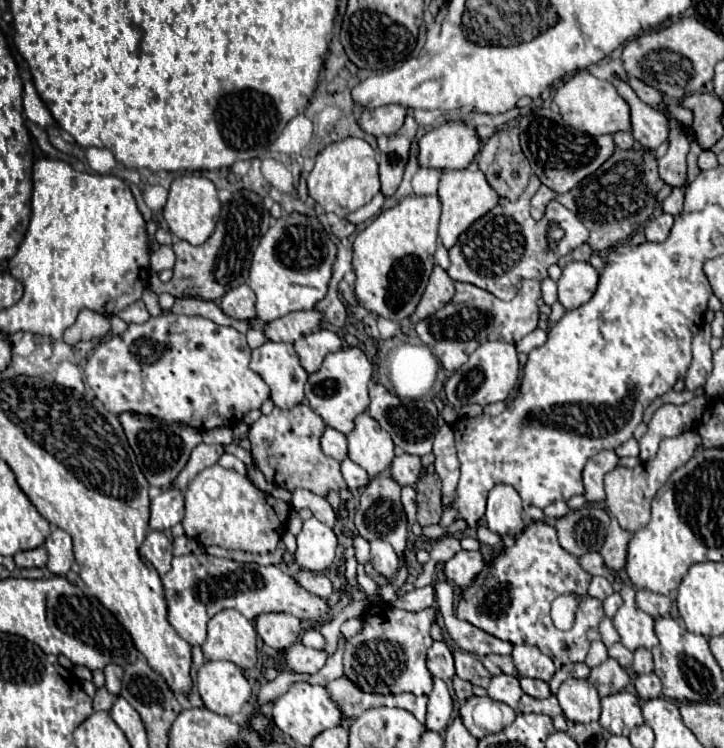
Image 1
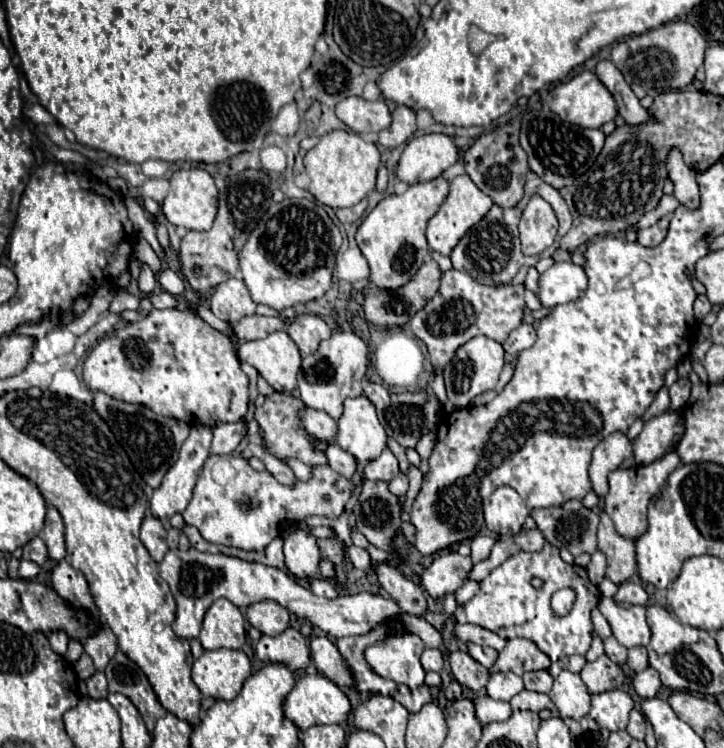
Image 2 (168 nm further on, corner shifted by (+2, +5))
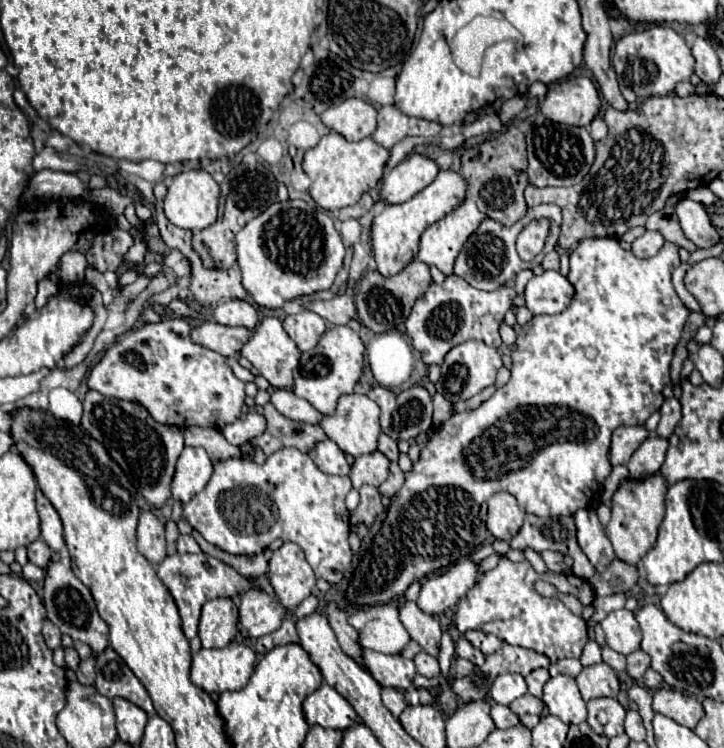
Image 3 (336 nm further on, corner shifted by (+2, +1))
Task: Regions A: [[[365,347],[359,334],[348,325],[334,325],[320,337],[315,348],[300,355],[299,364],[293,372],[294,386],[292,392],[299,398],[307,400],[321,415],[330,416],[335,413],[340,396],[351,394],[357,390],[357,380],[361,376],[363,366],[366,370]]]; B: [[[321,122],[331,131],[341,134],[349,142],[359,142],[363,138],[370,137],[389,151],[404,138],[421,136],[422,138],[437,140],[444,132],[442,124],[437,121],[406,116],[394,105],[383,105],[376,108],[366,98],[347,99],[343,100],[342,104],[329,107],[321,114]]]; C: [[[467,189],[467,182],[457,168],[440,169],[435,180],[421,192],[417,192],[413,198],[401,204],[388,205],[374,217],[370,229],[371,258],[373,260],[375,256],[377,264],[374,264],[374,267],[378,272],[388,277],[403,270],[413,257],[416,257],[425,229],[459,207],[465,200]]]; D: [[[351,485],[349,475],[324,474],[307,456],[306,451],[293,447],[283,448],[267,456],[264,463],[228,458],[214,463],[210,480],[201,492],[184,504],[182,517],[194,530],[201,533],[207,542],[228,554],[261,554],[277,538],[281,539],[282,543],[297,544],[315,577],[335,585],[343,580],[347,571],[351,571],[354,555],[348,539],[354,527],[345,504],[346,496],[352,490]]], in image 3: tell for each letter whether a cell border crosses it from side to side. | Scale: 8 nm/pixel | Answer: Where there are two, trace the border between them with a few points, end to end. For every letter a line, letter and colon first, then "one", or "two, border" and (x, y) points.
A: one
B: two, border (377, 108), (375, 112), (375, 127), (370, 136)
C: one
D: one

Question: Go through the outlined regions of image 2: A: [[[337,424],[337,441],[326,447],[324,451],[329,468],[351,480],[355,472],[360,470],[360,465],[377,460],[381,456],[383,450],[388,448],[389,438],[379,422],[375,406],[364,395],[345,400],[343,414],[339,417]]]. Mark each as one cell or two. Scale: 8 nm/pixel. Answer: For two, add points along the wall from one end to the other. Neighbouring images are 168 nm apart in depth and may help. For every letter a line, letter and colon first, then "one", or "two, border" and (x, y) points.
A: two, border (336, 442), (343, 450), (348, 451), (359, 465)

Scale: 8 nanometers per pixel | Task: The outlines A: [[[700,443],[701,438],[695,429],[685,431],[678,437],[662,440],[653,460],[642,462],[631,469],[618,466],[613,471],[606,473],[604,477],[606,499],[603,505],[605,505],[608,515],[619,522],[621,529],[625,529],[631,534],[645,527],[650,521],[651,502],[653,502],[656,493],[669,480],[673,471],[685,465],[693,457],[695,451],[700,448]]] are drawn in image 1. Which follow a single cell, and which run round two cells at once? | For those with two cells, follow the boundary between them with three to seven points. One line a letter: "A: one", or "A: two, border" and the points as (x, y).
A: one

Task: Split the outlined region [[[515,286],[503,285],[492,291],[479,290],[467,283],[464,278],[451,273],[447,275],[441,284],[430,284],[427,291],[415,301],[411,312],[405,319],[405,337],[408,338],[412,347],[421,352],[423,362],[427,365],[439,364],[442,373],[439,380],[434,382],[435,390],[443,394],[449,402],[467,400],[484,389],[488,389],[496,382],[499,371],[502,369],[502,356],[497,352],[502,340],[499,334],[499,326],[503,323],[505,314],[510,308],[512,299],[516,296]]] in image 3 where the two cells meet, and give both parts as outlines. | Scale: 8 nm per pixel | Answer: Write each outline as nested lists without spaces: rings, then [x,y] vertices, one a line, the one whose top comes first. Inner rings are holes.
[[[451,273],[441,284],[430,284],[423,296],[415,301],[405,319],[405,337],[415,350],[421,352],[427,367],[430,364],[442,365],[447,352],[466,340],[475,339],[497,349],[502,344],[499,326],[517,292],[515,286],[510,285],[492,291],[479,290]]]
[[[472,339],[461,342],[453,346],[444,358],[441,365],[442,373],[439,380],[434,382],[435,390],[439,394],[443,394],[449,402],[459,402],[459,400],[467,400],[484,389],[488,389],[496,382],[499,377],[499,371],[502,369],[502,356],[496,348],[487,346],[484,342]]]

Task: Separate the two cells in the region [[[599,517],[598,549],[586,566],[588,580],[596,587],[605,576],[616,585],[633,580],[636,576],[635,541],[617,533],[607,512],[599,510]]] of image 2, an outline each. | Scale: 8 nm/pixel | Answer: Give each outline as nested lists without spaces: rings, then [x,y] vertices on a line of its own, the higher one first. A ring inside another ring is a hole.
[[[599,510],[597,548],[606,557],[606,578],[616,585],[633,580],[636,576],[635,541],[617,533],[613,519]]]
[[[599,549],[593,553],[591,562],[586,566],[588,580],[598,587],[606,576],[606,557]]]

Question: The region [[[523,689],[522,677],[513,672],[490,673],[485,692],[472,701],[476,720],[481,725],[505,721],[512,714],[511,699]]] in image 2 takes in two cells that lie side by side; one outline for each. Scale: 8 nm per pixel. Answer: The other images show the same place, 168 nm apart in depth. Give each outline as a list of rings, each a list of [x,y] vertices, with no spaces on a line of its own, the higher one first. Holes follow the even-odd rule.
[[[509,671],[495,672],[490,673],[484,693],[492,698],[492,700],[508,702],[523,689],[522,677]]]
[[[485,693],[478,694],[477,696],[472,702],[475,707],[476,720],[479,720],[481,725],[503,722],[508,716],[511,716],[510,701],[492,700]]]

